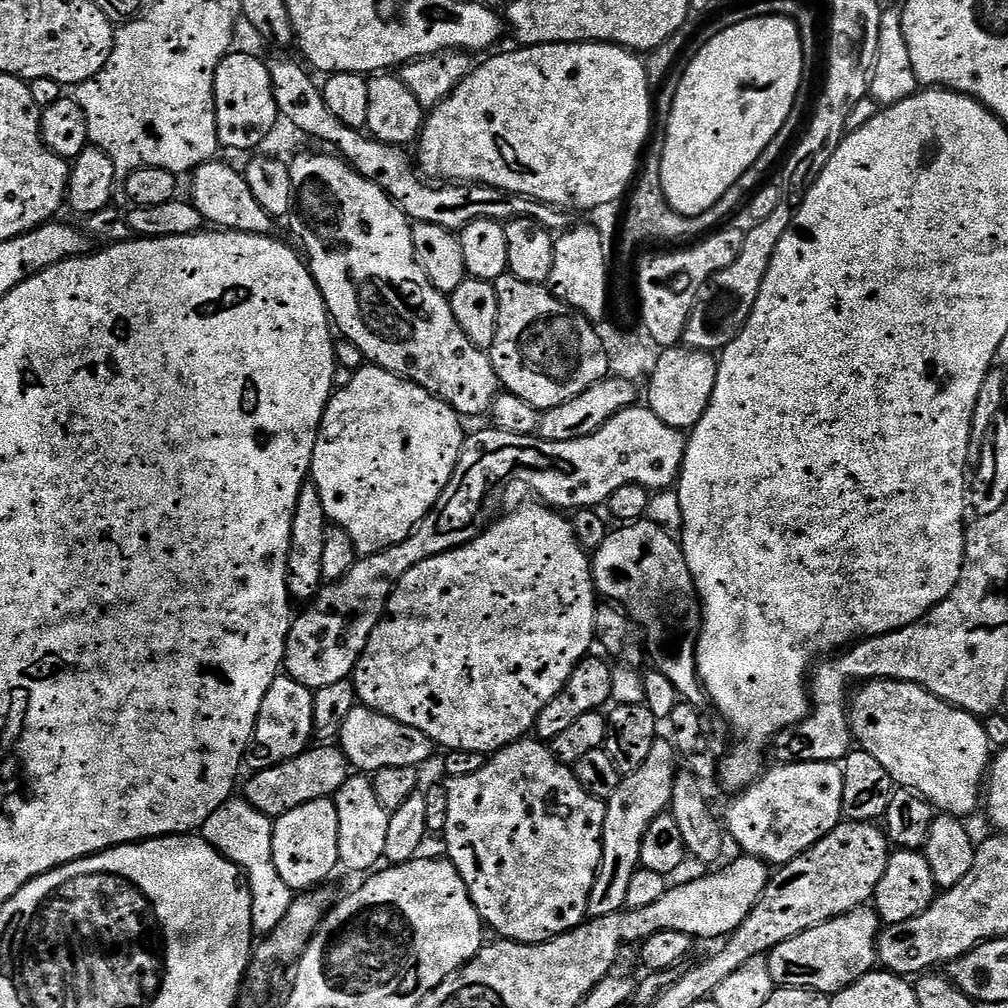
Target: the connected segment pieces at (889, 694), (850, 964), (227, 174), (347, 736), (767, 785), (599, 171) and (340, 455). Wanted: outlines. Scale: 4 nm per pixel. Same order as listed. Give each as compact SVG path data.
M870 680L860 690L850 700L850 723L855 743L859 751L870 754L870 758L886 769L893 785L911 788L926 797L933 809L950 816L968 818L979 804L981 807L982 789L986 784L994 747L977 717L930 694L921 684L905 680Z
M875 907L856 908L773 948L767 953L770 974L782 988L809 988L829 994L841 992L877 967L876 941L881 931L882 921L876 915Z
M211 160L196 168L191 175L193 204L204 220L219 229L234 232L249 232L259 236L267 236L273 231L274 218L258 206L258 198L250 194L250 186L243 173L219 160Z
M363 706L350 710L346 722L342 722L338 746L344 752L349 765L360 774L371 774L390 766L419 769L420 764L426 763L434 751L432 739L422 734L422 730L414 730L414 726L406 726L386 714Z
M798 762L797 764L777 763L776 768L769 767L753 784L737 791L722 815L727 835L740 847L741 853L756 856L769 866L783 866L810 850L830 830L842 823L842 782L844 769L839 763Z
M585 42L583 44L534 44L531 46L520 46L517 49L517 52L504 52L501 56L489 55L487 57L489 60L485 64L477 63L472 69L472 73L449 96L446 96L442 103L436 105L435 108L427 113L424 127L421 128L418 143L415 145L415 148L417 147L416 152L414 151L414 160L418 165L419 171L428 178L441 176L439 179L444 182L485 184L503 192L511 192L513 196L527 196L529 200L538 200L541 204L551 204L553 208L559 208L561 210L573 210L572 208L604 208L607 204L614 203L620 195L623 197L629 191L630 185L638 175L638 165L641 163L642 153L645 151L646 145L650 140L648 135L651 134L652 128L654 129L654 88L648 85L648 68L640 61L643 59L637 53L627 48L620 48L617 44L598 44L595 42Z
M363 366L353 371L348 378L349 380L345 382L344 388L337 387L328 400L318 430L318 438L314 442L310 480L311 483L315 484L318 494L322 494L322 506L326 510L329 521L335 527L346 530L346 534L350 534L350 538L360 556L373 556L376 552L386 550L390 546L405 540L416 529L418 522L422 522L422 518L426 518L426 514L430 514L430 510L438 502L442 490L446 490L446 486L458 466L460 453L464 451L466 431L464 432L463 426L460 425L462 423L460 413L455 412L439 396L428 392L422 386L413 384L412 381L404 379L403 376L398 376L394 372L387 372L384 368Z

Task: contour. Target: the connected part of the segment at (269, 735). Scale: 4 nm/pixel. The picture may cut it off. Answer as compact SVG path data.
M287 674L277 676L270 690L266 690L266 698L262 698L262 710L258 710L252 743L248 745L247 767L250 766L252 772L261 772L307 752L314 740L313 726L313 689L302 686L302 682L294 682Z

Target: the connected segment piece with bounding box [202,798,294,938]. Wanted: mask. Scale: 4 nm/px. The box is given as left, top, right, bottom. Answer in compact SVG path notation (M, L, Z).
M233 798L228 800L210 818L206 818L202 829L202 839L210 846L214 846L230 862L234 862L240 868L241 873L246 877L248 893L252 896L252 930L257 937L263 938L268 936L286 918L286 910L290 910L294 893L286 882L282 882L281 876L278 875L278 866L274 866L274 850L272 849L272 825L273 817L267 816L258 810L249 800L243 798Z

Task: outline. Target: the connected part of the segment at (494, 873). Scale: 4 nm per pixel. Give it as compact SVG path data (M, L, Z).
M525 738L516 741L515 744L507 744L505 748L495 753L484 765L478 774L470 774L466 778L451 778L446 784L448 790L448 805L446 806L446 826L442 833L444 844L448 847L447 859L458 870L462 882L466 882L470 898L474 906L480 912L480 919L484 921L489 929L492 928L503 939L517 940L519 944L545 944L555 936L566 934L574 930L579 924L589 919L588 903L590 902L590 892L596 881L596 871L600 868L603 860L602 854L602 834L604 833L604 823L606 822L605 801L599 800L594 794L590 794L578 782L575 771L569 765L563 764L547 743L535 738Z

